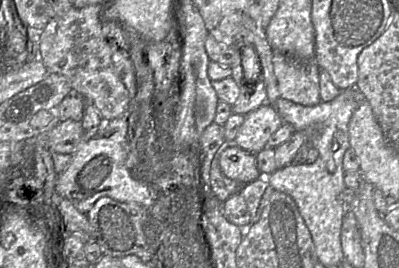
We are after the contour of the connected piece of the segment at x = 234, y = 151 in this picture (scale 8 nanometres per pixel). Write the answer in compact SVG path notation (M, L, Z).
M229 147L219 157L222 173L239 184L255 181L261 177L256 155L240 147Z

